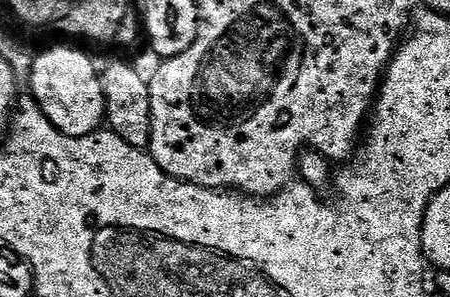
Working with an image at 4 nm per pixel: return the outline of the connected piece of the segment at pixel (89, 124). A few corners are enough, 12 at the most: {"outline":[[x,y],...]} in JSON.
{"outline":[[74,47],[33,56],[29,94],[61,135],[107,122],[100,67]]}

